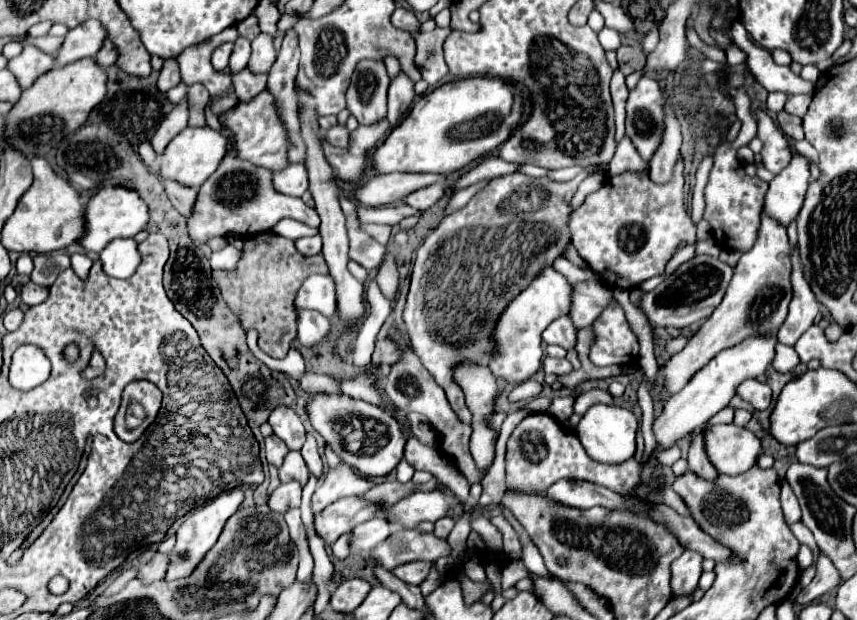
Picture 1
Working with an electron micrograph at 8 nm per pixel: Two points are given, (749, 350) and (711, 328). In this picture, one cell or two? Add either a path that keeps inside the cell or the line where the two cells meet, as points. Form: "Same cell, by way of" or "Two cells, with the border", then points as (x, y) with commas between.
Two cells, with the border (701, 368), (715, 358), (719, 352), (737, 346), (738, 343), (744, 342), (745, 338), (752, 335), (769, 335), (771, 332), (776, 332)

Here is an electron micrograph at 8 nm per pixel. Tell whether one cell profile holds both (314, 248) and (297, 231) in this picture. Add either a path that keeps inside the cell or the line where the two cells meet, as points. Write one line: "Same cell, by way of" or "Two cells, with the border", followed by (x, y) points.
Two cells, with the border (295, 241), (297, 241), (299, 238), (316, 236), (318, 233)

